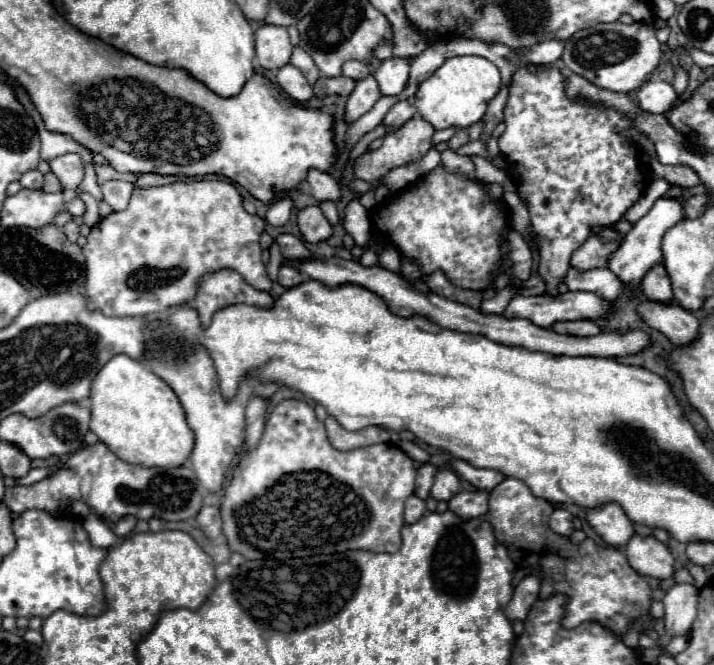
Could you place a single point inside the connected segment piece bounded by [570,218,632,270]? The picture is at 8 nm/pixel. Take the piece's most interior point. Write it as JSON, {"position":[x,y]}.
{"position":[592,254]}

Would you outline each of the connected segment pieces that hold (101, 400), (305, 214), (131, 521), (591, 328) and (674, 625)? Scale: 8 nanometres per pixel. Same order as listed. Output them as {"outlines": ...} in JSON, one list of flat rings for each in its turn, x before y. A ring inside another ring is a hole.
{"outlines":[[[126,354,112,356,90,384,90,430,118,458,140,466,182,466,192,448,194,434,186,424,184,408,174,390,142,360]],[[308,206,298,212,298,228,306,242,322,242,332,236,332,226,318,206]],[[126,516,126,518,122,518,122,520,118,520,118,522,114,524,112,532,114,532,118,538,124,538,124,536,134,528,134,524,136,524,136,518,134,518,134,516]],[[592,320,558,322,552,326,552,330,560,332,560,334,572,334,572,336,595,336,601,332,600,327]],[[676,584,672,586,664,596,666,606,666,628,678,636,686,634,696,618,696,606,698,606,698,588,694,584]]]}

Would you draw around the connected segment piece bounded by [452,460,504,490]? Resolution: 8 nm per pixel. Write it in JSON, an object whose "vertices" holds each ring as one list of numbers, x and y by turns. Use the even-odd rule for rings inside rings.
{"vertices":[[452,460,452,468,470,484,474,484,480,490,494,490,498,482,504,480,504,474,498,470,486,470,486,468,474,468,464,460]]}

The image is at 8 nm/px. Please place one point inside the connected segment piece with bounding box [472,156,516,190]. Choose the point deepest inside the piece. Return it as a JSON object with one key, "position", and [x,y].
{"position":[486,172]}

